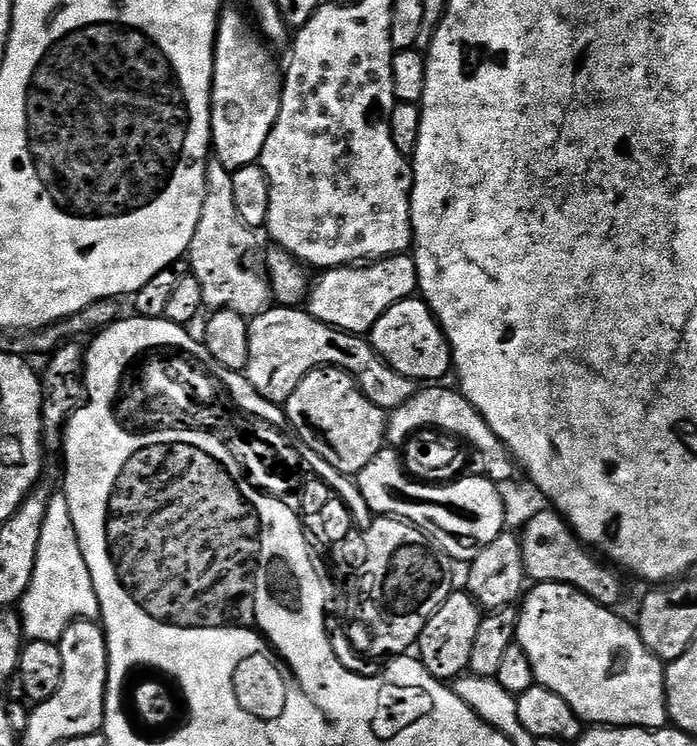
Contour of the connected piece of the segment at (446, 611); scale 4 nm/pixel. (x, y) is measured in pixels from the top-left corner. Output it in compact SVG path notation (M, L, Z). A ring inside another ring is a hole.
M453 590L438 606L435 614L426 622L418 641L418 659L430 670L435 680L455 681L468 672L470 653L474 647L474 637L478 634L478 626L482 609L466 590Z

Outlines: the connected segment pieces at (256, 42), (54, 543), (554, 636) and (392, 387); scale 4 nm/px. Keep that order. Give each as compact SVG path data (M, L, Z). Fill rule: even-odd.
M221 11L220 25L216 28L216 57L214 58L214 70L212 71L212 147L215 163L221 164L224 168L235 170L242 166L250 166L257 163L266 146L266 138L270 138L270 130L274 130L274 122L278 122L278 110L280 109L280 89L282 87L282 68L276 65L272 57L273 49L262 39L259 31L250 23L249 17L243 16L240 12Z
M54 494L50 506L46 506L46 519L42 522L42 538L38 538L38 558L34 562L34 574L23 600L18 605L24 634L28 640L60 641L68 627L76 620L100 620L100 603L82 558L82 546L74 530L74 518L70 518L70 502L63 494Z
M550 582L542 584L533 583L527 589L526 595L523 597L522 603L518 608L520 617L518 618L518 630L516 631L516 643L522 646L522 650L526 650L527 656L530 658L530 666L534 666L534 674L536 675L536 683L539 687L548 688L554 694L561 696L570 707L574 710L574 714L578 714L581 721L587 722L592 726L615 726L617 728L663 728L669 723L668 707L666 706L666 694L664 693L664 669L665 665L657 658L653 652L646 650L646 646L642 642L639 632L631 623L628 624L617 613L610 608L603 608L598 602L594 602L586 594L582 594L577 588L571 588L565 584L558 582Z
M269 306L258 315L248 320L248 366L246 375L250 386L262 394L272 404L281 406L288 403L290 394L298 390L298 382L306 378L315 368L322 367L340 368L348 372L356 380L356 387L361 388L374 402L374 406L385 410L391 410L402 406L418 391L417 381L406 378L406 374L398 374L386 361L373 350L371 343L364 336L355 336L352 332L343 332L326 322L318 322L308 311L300 306Z

